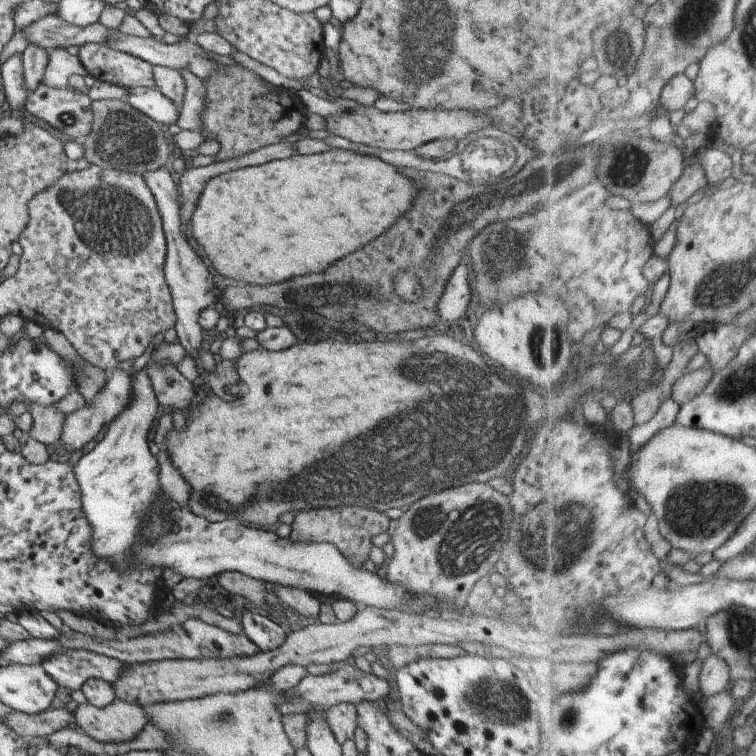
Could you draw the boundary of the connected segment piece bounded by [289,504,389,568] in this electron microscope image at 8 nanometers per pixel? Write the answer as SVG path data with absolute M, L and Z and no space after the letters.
M342 505L340 507L311 507L306 512L298 512L296 520L291 524L289 539L292 542L316 542L334 544L344 554L344 558L352 566L363 566L369 559L372 550L372 538L388 530L389 518L381 511L358 505Z

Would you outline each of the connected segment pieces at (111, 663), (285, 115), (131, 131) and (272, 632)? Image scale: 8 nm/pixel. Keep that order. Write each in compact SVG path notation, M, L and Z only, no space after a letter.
M70 650L44 658L41 666L59 686L81 689L90 678L102 679L110 684L118 682L128 664L92 651Z
M224 65L220 72L214 72L214 78L208 82L203 82L206 86L206 110L202 112L202 124L200 132L204 134L206 140L217 140L220 144L220 152L216 155L216 161L230 158L238 158L242 154L248 154L258 150L267 144L276 144L284 136L290 136L294 132L299 132L305 124L307 114L306 107L295 97L294 92L282 88L268 88L266 82L257 73L247 69L243 65Z
M99 99L92 101L93 121L92 130L84 142L84 158L92 165L100 168L116 168L132 171L134 174L146 174L148 170L158 170L164 166L170 155L169 139L167 130L159 122L156 122L138 108L130 106L128 102L120 99Z
M254 611L241 616L242 632L258 646L260 651L273 651L282 646L287 631L276 621Z

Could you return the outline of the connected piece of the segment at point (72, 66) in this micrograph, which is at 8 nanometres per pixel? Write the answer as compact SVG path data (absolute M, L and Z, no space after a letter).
M52 49L49 53L48 64L44 70L44 82L46 86L58 88L66 86L72 75L87 76L88 70L81 63L79 55L72 55L66 49Z

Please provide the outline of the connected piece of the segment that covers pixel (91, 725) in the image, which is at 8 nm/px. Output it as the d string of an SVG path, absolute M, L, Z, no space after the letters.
M117 697L103 707L79 704L74 723L90 738L100 742L127 742L135 739L149 721L142 706Z

